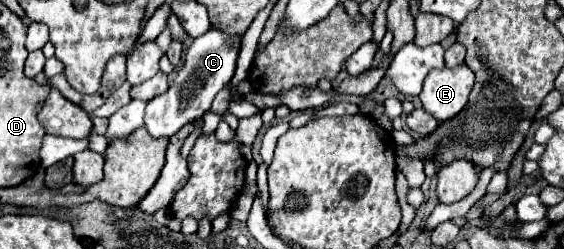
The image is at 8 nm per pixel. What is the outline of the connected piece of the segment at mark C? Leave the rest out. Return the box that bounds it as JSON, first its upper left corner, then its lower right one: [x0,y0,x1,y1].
[145,27,243,137]

